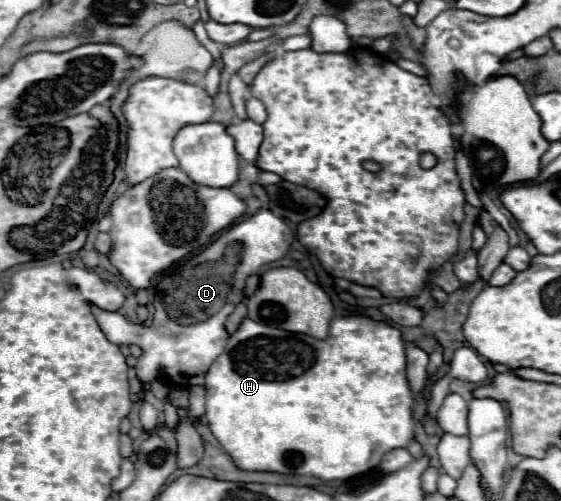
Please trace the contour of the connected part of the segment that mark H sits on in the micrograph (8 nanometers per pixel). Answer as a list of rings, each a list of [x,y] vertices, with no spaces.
[[[362,314],[352,316],[338,316],[332,320],[330,334],[324,340],[312,338],[308,334],[292,334],[268,324],[252,322],[250,318],[244,318],[240,328],[230,334],[226,350],[216,358],[216,362],[206,372],[206,420],[220,442],[220,446],[232,456],[238,468],[242,470],[260,470],[260,472],[282,472],[282,474],[300,474],[300,476],[314,476],[320,480],[348,480],[358,474],[364,474],[372,468],[376,468],[382,460],[382,456],[394,448],[406,448],[410,440],[414,438],[414,392],[410,390],[408,378],[406,378],[406,342],[402,340],[400,328],[392,326],[390,322],[382,320],[376,322]]]

